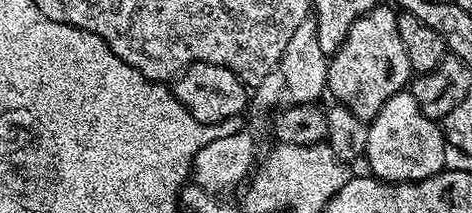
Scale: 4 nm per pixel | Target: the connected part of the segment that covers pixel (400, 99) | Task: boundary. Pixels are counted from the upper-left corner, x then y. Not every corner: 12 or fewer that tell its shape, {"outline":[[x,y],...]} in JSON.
{"outline":[[412,90],[368,124],[372,178],[418,183],[446,170],[442,128]]}

